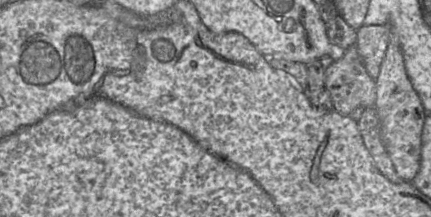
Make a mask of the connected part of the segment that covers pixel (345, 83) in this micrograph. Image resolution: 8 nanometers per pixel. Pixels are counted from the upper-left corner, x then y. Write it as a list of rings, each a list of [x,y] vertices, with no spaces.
[[[356,45],[328,66],[324,88],[330,93],[332,110],[341,115],[348,116],[357,109],[374,108],[376,79],[368,74]]]

